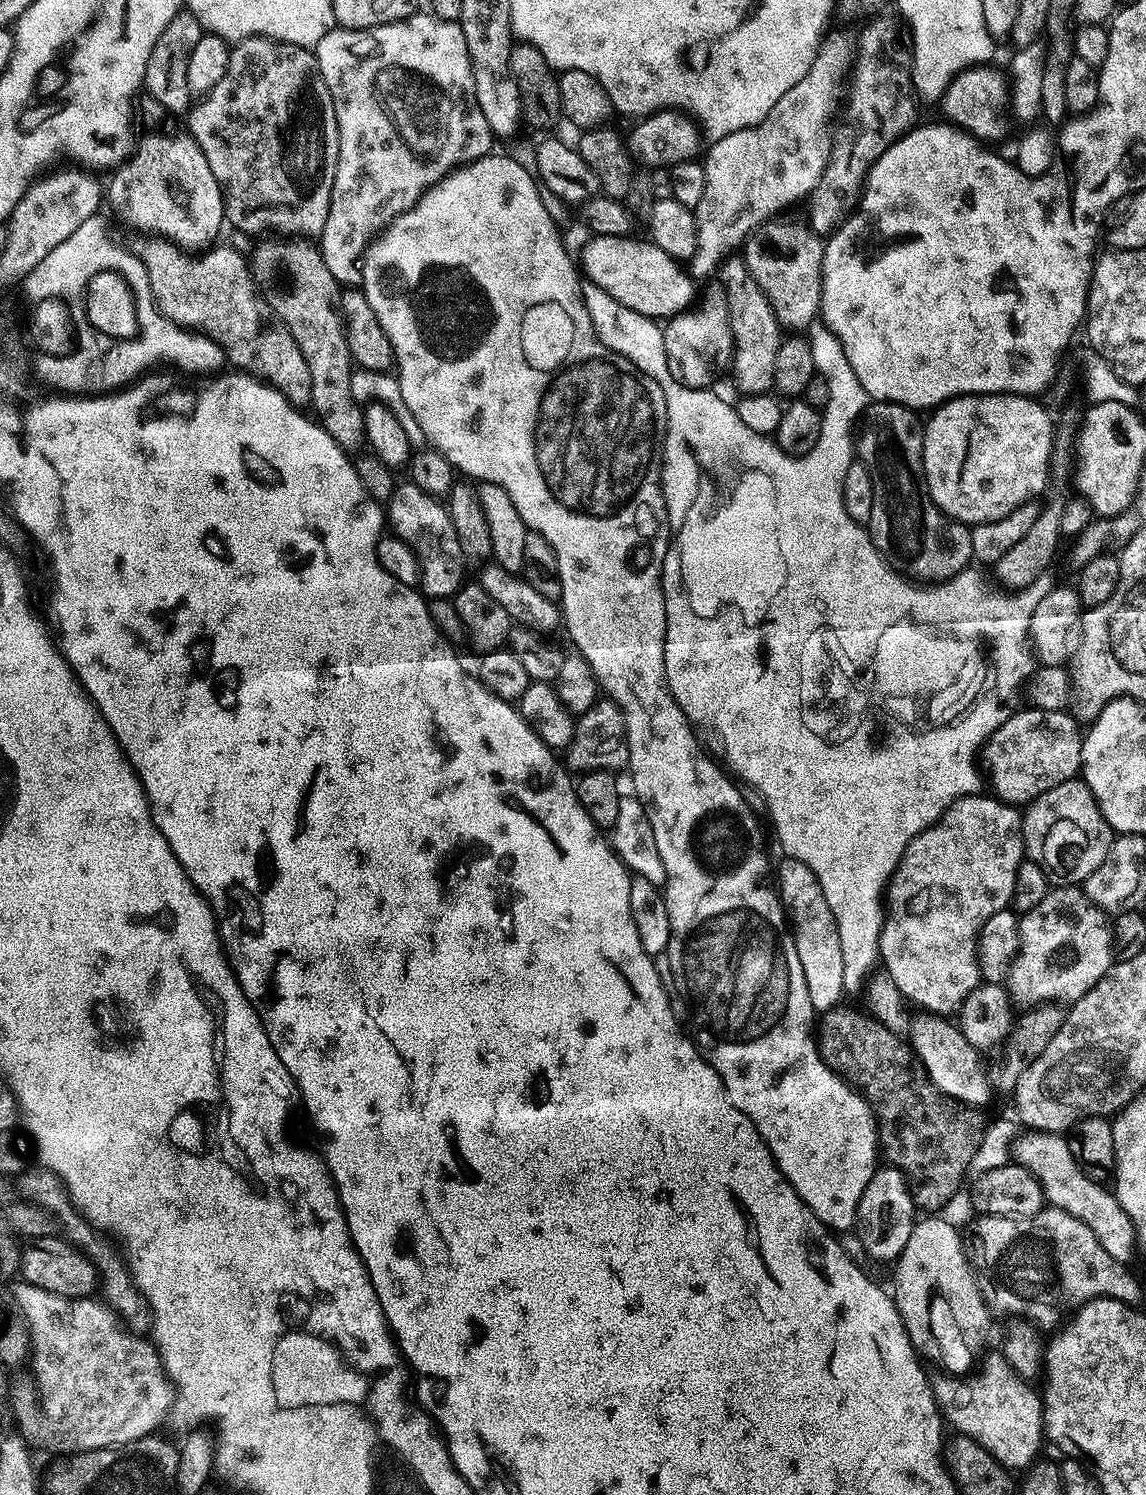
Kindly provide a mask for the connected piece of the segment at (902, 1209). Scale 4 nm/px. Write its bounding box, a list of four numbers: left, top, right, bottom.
[856,1167,916,1263]

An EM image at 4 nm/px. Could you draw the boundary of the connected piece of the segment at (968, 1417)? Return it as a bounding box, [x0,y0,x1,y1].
[932,1350,1046,1470]

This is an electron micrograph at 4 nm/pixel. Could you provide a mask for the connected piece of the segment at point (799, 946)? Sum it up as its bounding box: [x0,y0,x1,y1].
[778,856,846,1014]

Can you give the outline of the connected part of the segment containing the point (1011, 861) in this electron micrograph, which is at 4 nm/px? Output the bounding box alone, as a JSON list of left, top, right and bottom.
[880,794,1026,1014]

